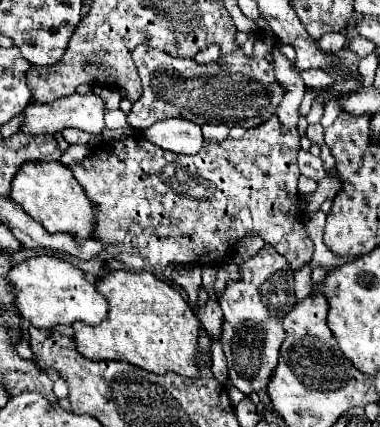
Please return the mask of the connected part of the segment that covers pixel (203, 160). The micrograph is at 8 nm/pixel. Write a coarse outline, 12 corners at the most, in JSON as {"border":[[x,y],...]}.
{"border":[[297,120],[193,156],[143,136],[69,164],[93,236],[137,272],[215,262],[257,232],[311,260]]}

